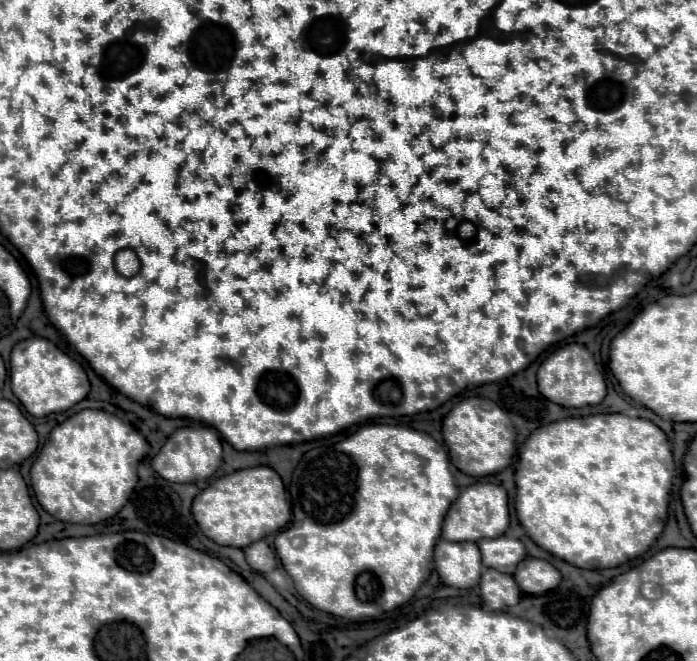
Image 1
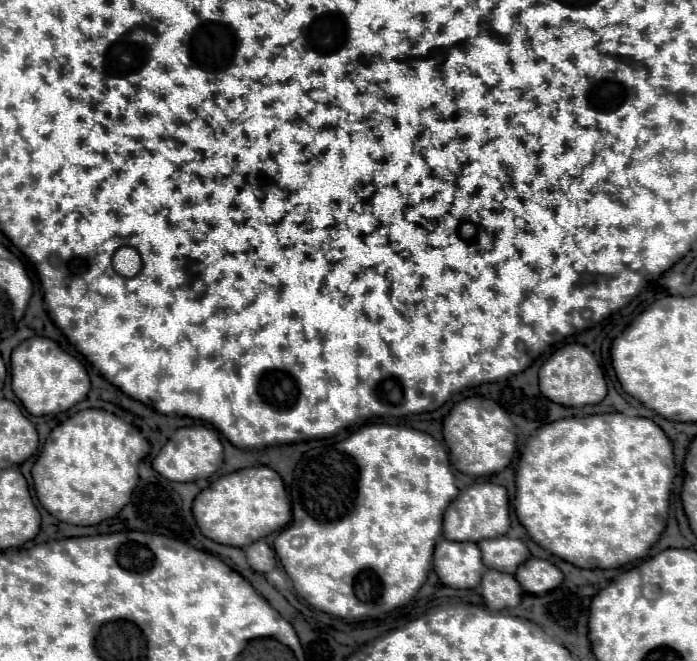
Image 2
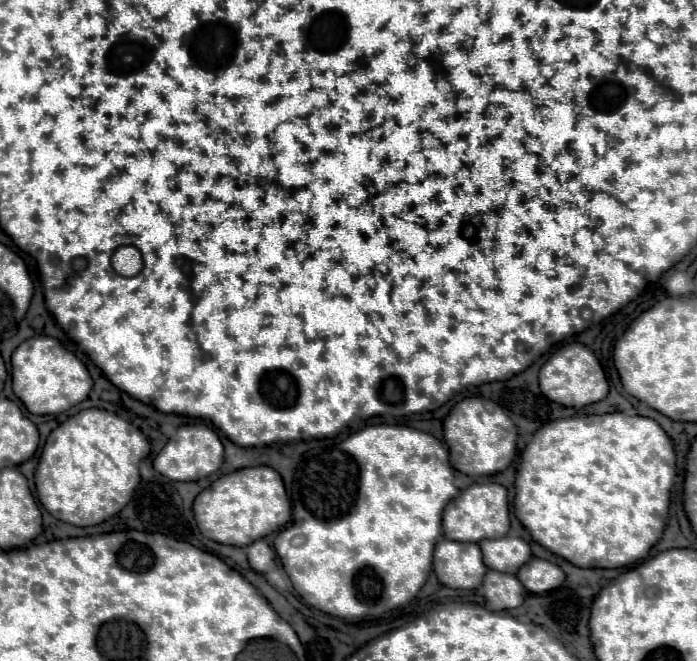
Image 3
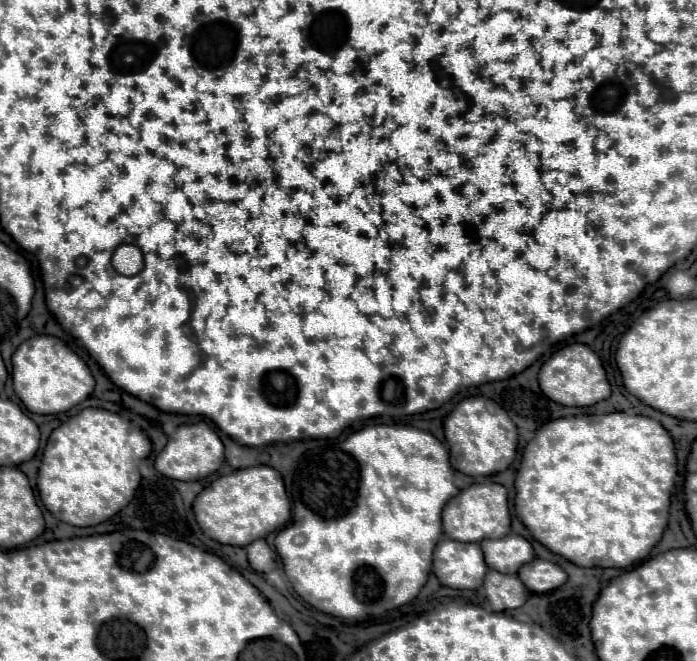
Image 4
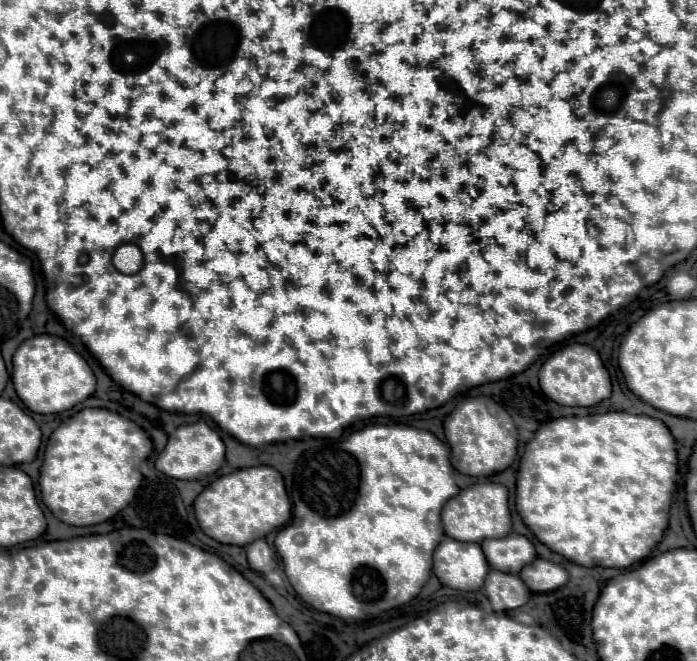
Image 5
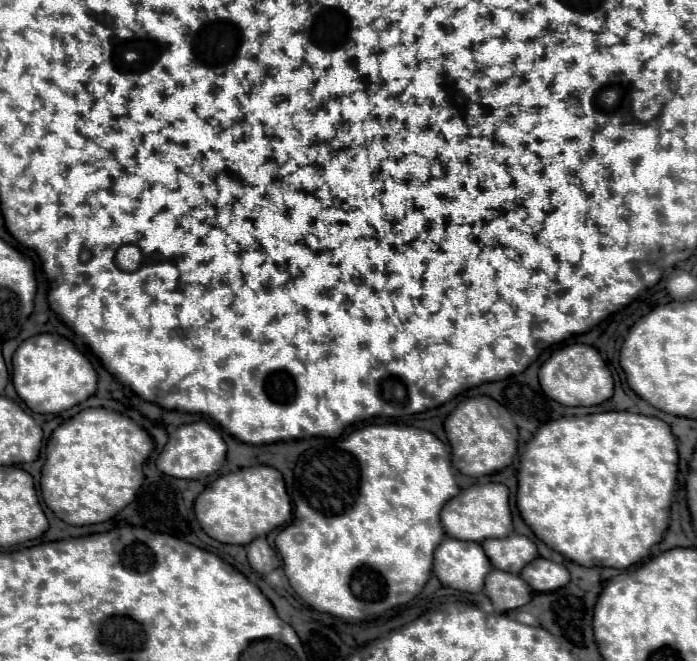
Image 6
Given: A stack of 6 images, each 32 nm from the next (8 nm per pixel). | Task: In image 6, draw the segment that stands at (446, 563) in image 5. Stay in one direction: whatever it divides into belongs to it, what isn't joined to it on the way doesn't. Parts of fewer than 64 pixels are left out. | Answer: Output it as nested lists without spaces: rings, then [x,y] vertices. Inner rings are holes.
[[[444,538],[434,552],[436,578],[454,590],[482,592],[492,564],[478,542]]]

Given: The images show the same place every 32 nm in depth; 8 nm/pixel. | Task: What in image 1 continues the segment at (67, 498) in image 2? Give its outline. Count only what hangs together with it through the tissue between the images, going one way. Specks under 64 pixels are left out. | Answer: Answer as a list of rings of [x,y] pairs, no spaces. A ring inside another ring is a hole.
[[[80,410],[50,432],[32,464],[36,500],[56,520],[70,524],[98,524],[112,518],[128,502],[138,482],[138,462],[148,448],[144,436],[118,416],[104,410]]]

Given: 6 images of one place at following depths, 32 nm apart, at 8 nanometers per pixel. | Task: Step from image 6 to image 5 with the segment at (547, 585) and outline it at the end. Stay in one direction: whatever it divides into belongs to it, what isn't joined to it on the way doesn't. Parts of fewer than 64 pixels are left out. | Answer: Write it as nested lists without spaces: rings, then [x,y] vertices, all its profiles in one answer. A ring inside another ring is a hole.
[[[536,558],[532,564],[526,564],[520,570],[520,578],[532,592],[552,592],[568,582],[568,572],[560,564]]]

